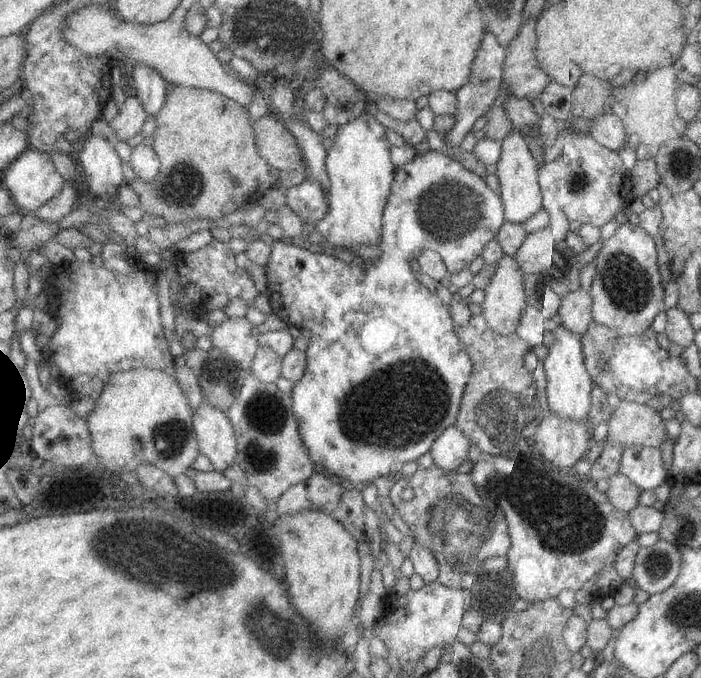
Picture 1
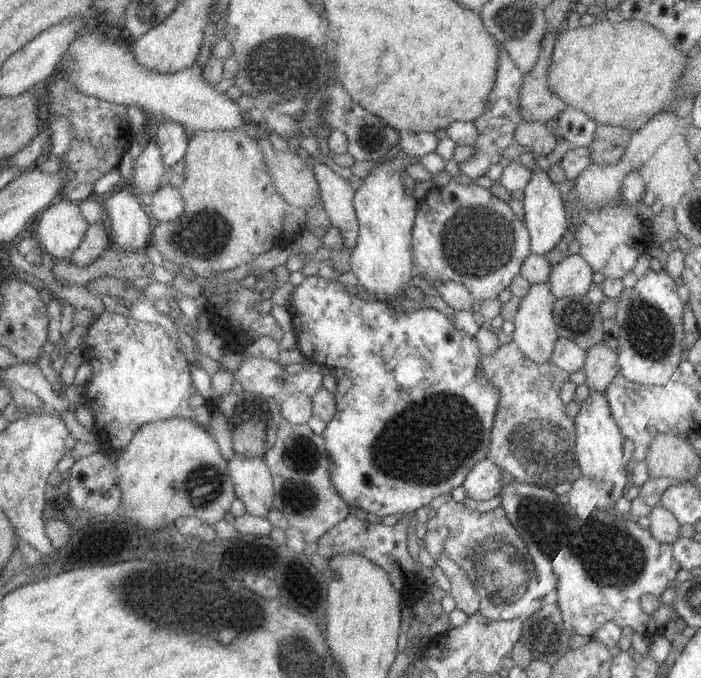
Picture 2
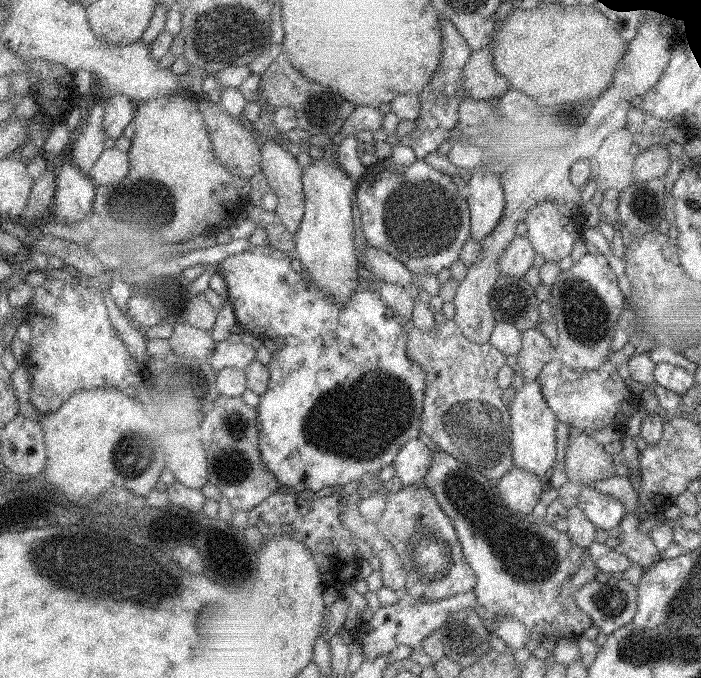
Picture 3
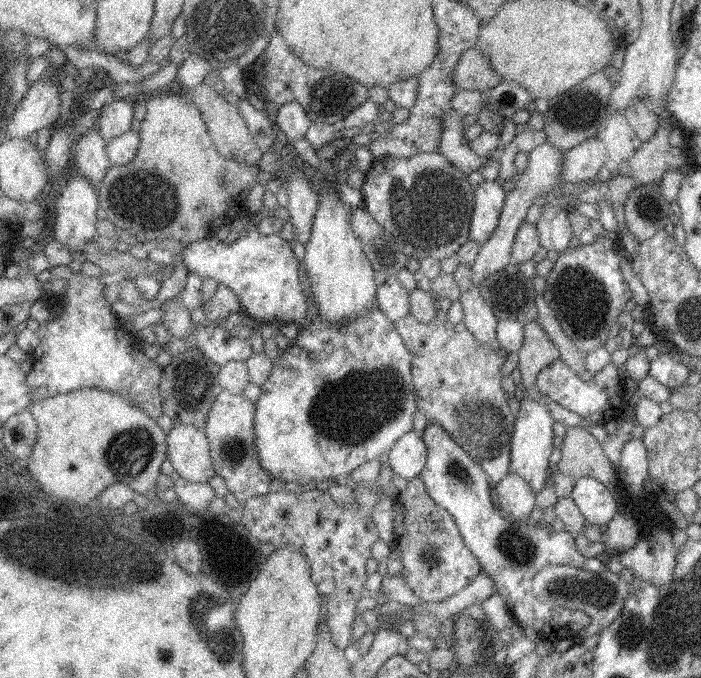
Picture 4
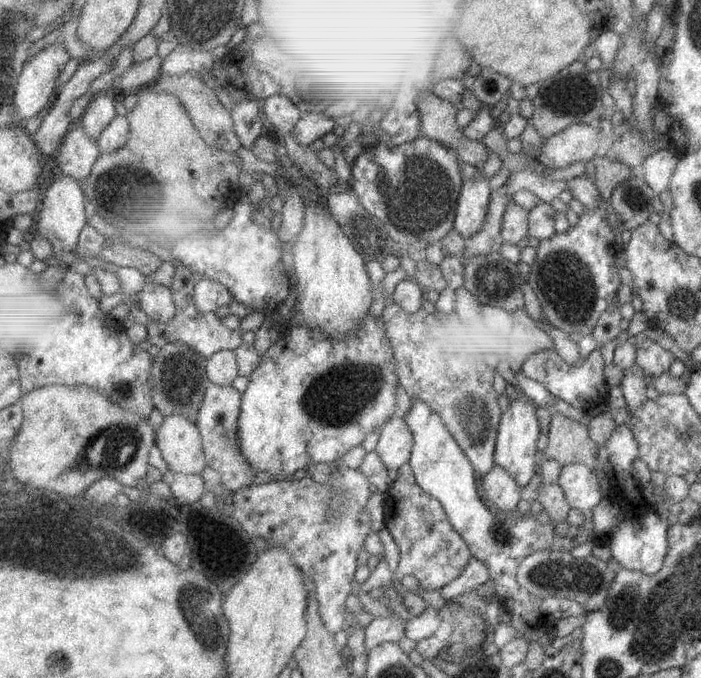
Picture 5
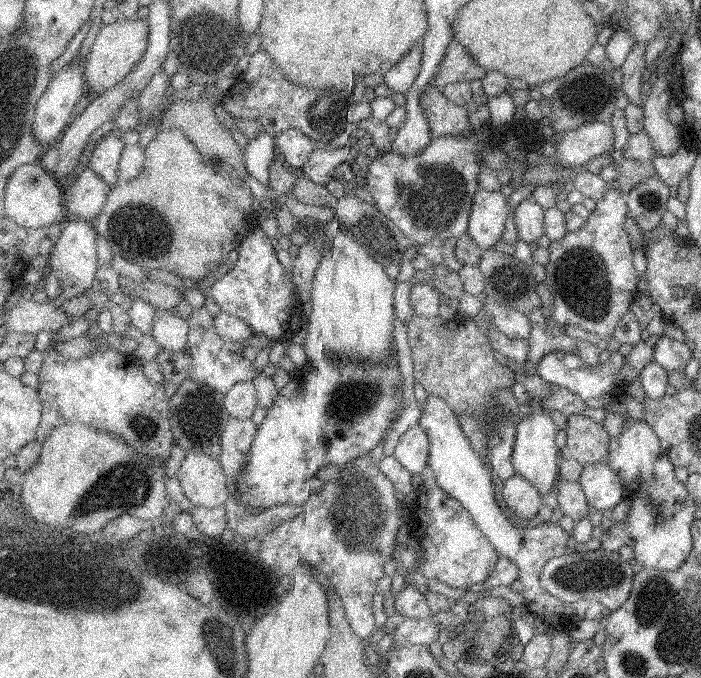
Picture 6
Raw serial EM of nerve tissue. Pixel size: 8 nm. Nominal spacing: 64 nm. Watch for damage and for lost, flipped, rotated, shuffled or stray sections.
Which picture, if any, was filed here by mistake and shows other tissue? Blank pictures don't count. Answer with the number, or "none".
none

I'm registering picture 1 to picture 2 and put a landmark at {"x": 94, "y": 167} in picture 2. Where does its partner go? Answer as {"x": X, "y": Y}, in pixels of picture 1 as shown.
{"x": 70, "y": 119}

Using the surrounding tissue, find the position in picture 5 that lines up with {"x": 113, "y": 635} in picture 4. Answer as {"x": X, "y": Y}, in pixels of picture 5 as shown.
{"x": 104, "y": 625}

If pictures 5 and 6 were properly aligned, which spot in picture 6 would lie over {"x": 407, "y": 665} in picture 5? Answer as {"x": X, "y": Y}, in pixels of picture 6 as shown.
{"x": 435, "y": 669}

